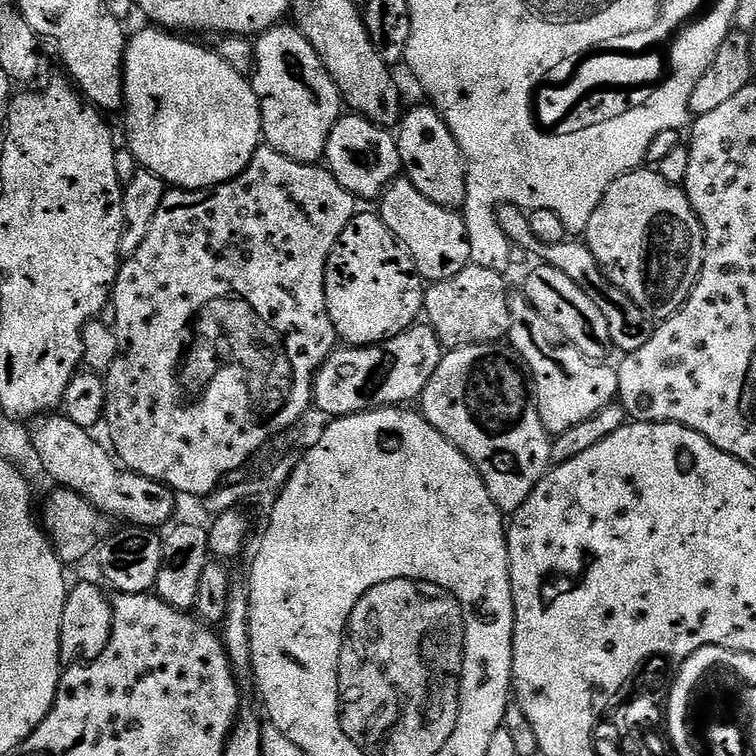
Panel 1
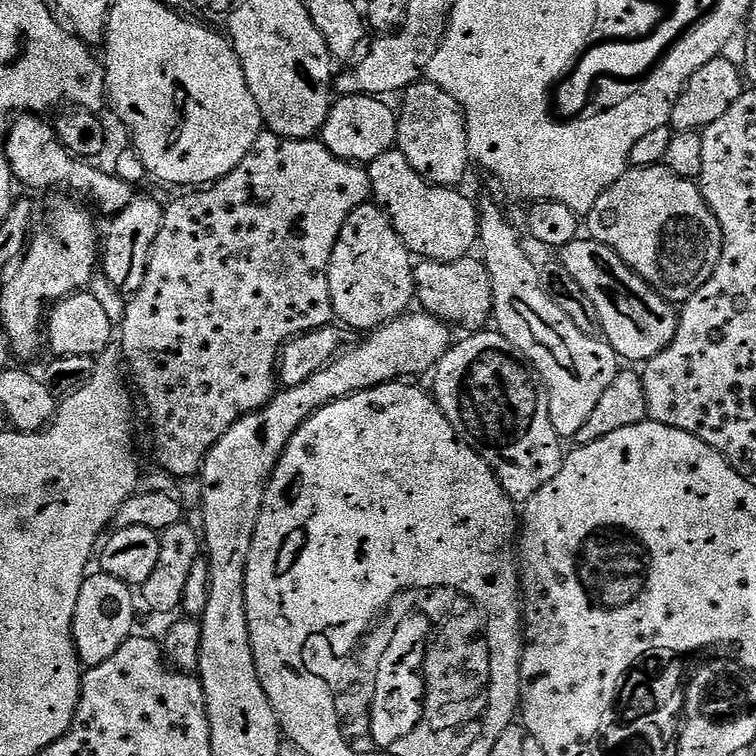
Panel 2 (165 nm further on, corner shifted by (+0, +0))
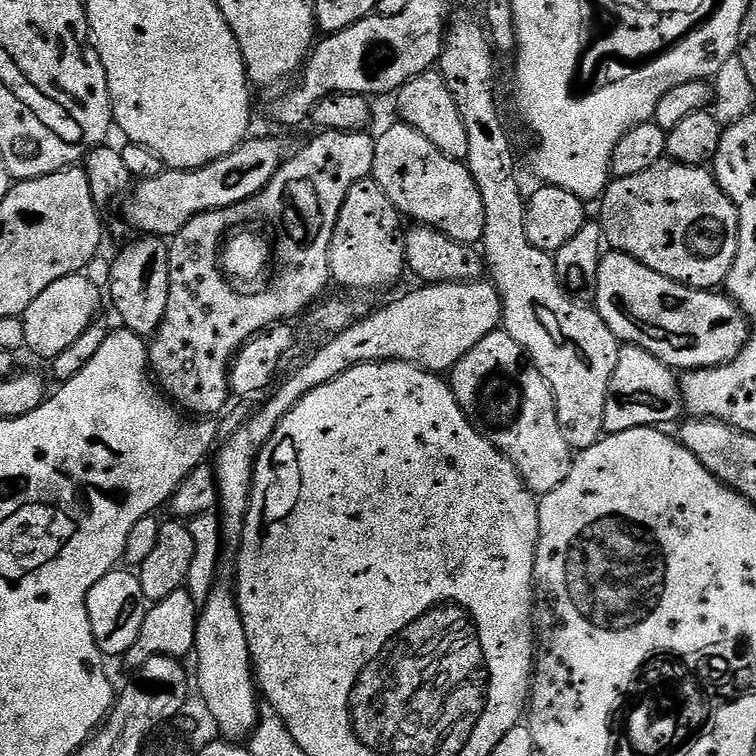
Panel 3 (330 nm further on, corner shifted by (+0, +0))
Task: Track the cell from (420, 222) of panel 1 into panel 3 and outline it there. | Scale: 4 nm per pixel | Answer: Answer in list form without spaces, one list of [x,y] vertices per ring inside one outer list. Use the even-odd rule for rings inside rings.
[[[395,123],[375,137],[371,179],[382,186],[401,217],[409,216],[417,225],[446,234],[460,244],[479,245],[486,230],[486,210],[482,210],[482,194],[478,194],[467,163],[442,154],[430,138],[422,138],[409,124]]]

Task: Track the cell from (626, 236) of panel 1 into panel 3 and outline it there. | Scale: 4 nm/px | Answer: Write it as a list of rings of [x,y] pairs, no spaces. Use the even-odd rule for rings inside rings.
[[[665,158],[659,164],[650,166],[650,170],[642,170],[642,174],[613,179],[605,188],[599,204],[598,223],[605,241],[615,251],[630,254],[638,262],[650,266],[650,270],[658,270],[658,274],[690,288],[709,290],[719,289],[730,274],[730,266],[734,262],[738,246],[740,215],[734,202],[726,198],[716,177],[707,167],[695,168]]]

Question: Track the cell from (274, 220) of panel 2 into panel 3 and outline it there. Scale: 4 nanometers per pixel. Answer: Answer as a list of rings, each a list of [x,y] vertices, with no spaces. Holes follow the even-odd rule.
[[[335,130],[321,131],[319,134],[316,134],[320,136],[314,137],[313,140],[309,142],[309,144],[302,145],[301,148],[298,149],[297,152],[293,154],[293,156],[291,153],[291,155],[289,155],[287,159],[285,159],[283,163],[281,163],[279,170],[277,170],[274,176],[270,178],[270,182],[268,183],[268,185],[266,185],[266,187],[262,189],[262,191],[260,191],[258,195],[253,196],[252,199],[250,200],[243,200],[243,202],[241,202],[240,204],[235,204],[234,206],[230,206],[229,208],[219,208],[218,210],[210,210],[209,212],[203,212],[202,214],[198,214],[194,218],[190,218],[190,222],[186,222],[186,226],[182,226],[182,230],[178,230],[178,234],[176,236],[171,237],[171,239],[168,240],[168,265],[170,266],[170,286],[168,287],[168,297],[166,298],[166,314],[164,315],[164,317],[162,318],[162,322],[158,326],[156,335],[151,337],[150,343],[148,344],[148,362],[149,362],[151,371],[154,373],[155,379],[158,381],[159,387],[163,389],[163,391],[167,393],[167,395],[171,397],[171,399],[175,401],[175,403],[179,405],[179,407],[183,409],[185,413],[195,414],[197,417],[200,417],[200,418],[215,417],[217,415],[215,412],[222,411],[224,408],[224,403],[226,403],[227,400],[230,400],[230,389],[228,386],[228,370],[232,366],[232,359],[236,357],[236,353],[239,352],[240,349],[243,348],[244,345],[247,344],[248,341],[251,340],[253,336],[259,336],[260,333],[268,331],[269,328],[281,322],[292,322],[292,319],[294,319],[295,316],[301,315],[300,317],[303,317],[305,313],[307,313],[309,309],[311,309],[313,305],[315,305],[317,301],[319,301],[321,297],[323,297],[325,293],[327,293],[324,291],[327,290],[328,284],[330,285],[330,281],[332,280],[332,271],[330,270],[330,242],[332,241],[332,235],[334,234],[334,226],[338,222],[338,214],[342,210],[342,202],[346,202],[346,194],[350,194],[350,186],[354,186],[354,182],[358,182],[359,180],[367,180],[372,175],[376,141],[375,139],[373,139],[371,135],[368,137],[367,136],[368,134],[369,133],[364,130],[357,130],[355,132],[338,132]],[[259,216],[261,216],[261,218],[264,220],[269,220],[269,222],[272,223],[274,227],[276,227],[276,248],[274,244],[274,270],[276,266],[276,277],[273,278],[272,285],[270,285],[269,288],[265,290],[265,292],[256,292],[253,294],[253,296],[251,296],[251,294],[248,292],[239,292],[239,290],[236,289],[239,287],[237,287],[237,285],[233,283],[233,281],[229,279],[229,277],[224,275],[224,269],[220,263],[220,258],[218,253],[221,251],[222,241],[225,239],[225,237],[229,235],[229,233],[231,233],[233,230],[239,229],[241,226],[247,225],[249,222],[252,222],[248,220],[258,219]]]

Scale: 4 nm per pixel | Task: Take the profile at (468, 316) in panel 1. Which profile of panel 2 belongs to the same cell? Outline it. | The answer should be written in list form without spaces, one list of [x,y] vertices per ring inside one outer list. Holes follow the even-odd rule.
[[[465,258],[462,260],[421,259],[412,269],[412,281],[416,284],[415,299],[420,300],[423,311],[455,326],[457,329],[480,330],[493,319],[492,287],[490,274],[483,259]]]

